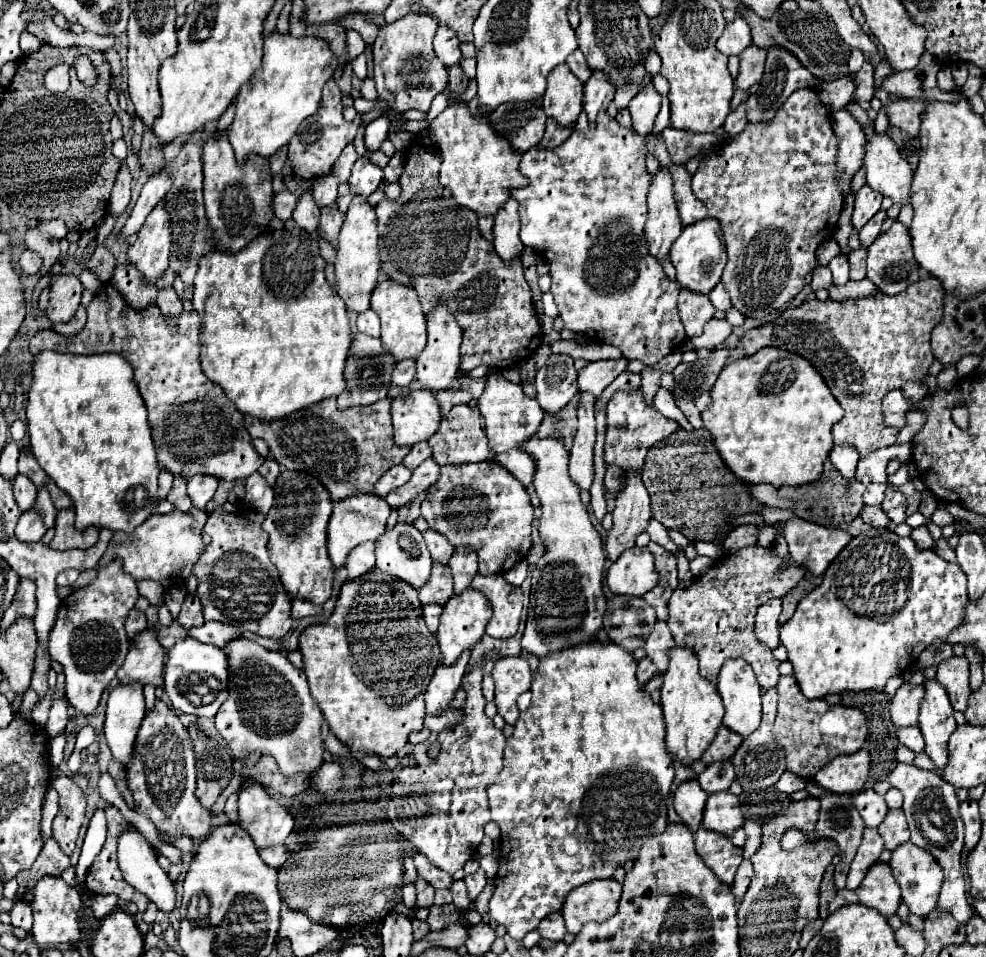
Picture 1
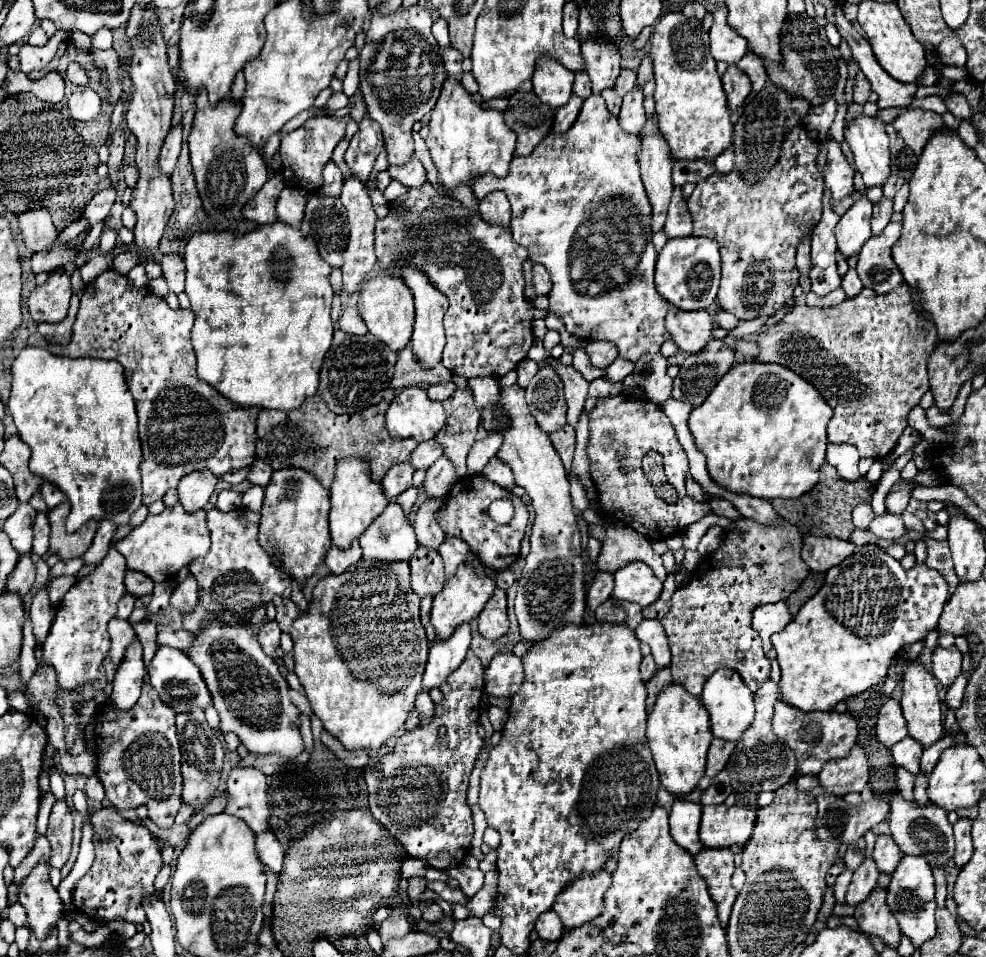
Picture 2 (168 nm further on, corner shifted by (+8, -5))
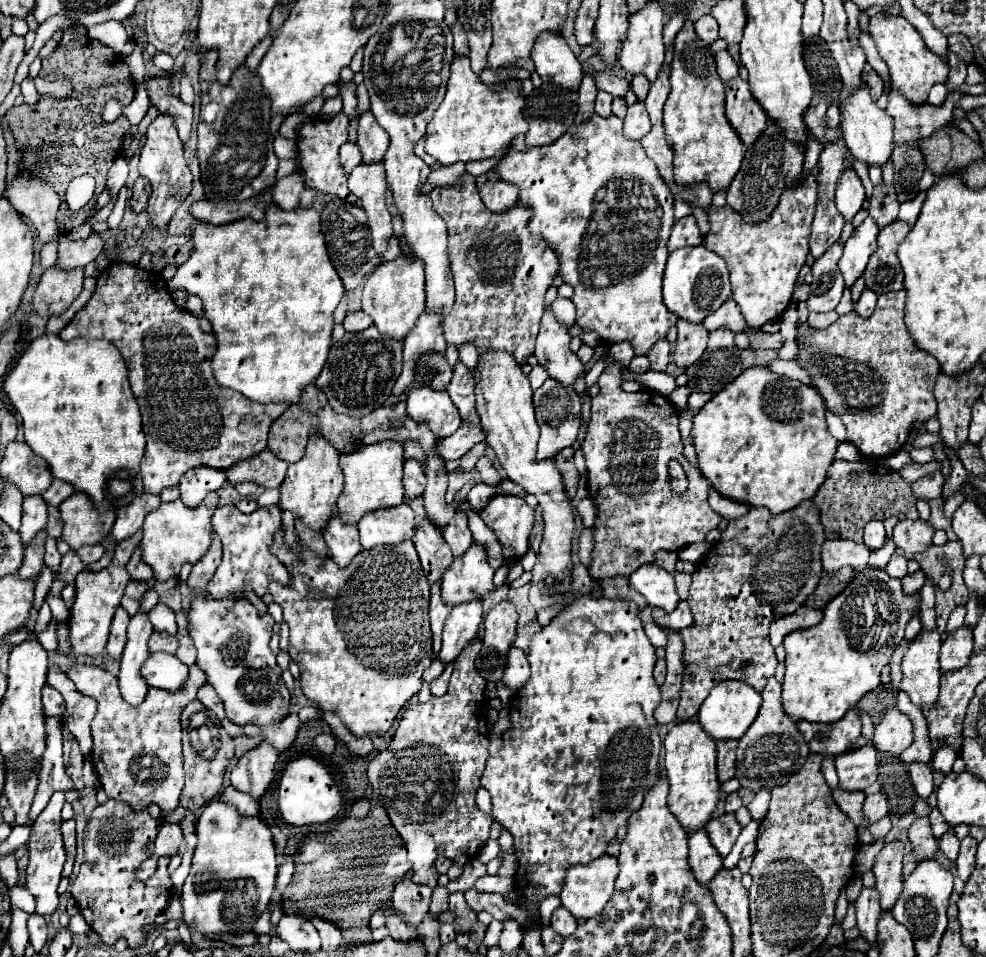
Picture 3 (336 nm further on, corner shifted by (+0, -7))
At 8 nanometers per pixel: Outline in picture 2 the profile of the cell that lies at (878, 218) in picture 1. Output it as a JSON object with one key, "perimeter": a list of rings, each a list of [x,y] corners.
{"perimeter":[[[882,197],[880,201],[876,201],[872,205],[874,205],[874,211],[872,211],[872,235],[880,235],[880,231],[890,223],[892,199]]]}

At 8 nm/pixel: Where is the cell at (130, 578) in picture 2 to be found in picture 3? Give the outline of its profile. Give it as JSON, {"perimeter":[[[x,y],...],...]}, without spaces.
{"perimeter":[[[140,547],[132,553],[126,569],[128,569],[132,581],[144,581],[144,583],[152,581],[152,569],[148,569],[148,565],[144,565],[144,561],[140,559]]]}

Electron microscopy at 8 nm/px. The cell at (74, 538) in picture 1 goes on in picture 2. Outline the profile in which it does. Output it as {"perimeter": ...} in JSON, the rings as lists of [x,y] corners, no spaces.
{"perimeter":[[[60,503],[60,507],[50,509],[48,519],[50,519],[50,527],[52,527],[52,537],[50,537],[50,553],[58,553],[60,559],[70,559],[70,557],[80,557],[88,551],[88,547],[92,545],[94,533],[98,529],[98,521],[90,519],[86,521],[78,531],[68,533],[66,531],[66,517],[70,513],[70,503]]]}

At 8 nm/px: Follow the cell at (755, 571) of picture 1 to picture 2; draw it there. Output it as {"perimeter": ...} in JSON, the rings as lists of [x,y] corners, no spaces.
{"perimeter":[[[746,517],[734,519],[726,531],[726,541],[720,543],[712,555],[702,557],[698,569],[688,575],[686,585],[678,587],[672,597],[672,611],[662,619],[662,627],[672,649],[672,681],[682,685],[694,697],[700,697],[706,679],[720,667],[730,667],[740,673],[752,691],[756,691],[770,677],[770,661],[762,651],[760,637],[752,629],[752,611],[760,605],[788,599],[788,595],[796,591],[810,573],[810,567],[804,567],[800,557],[804,535],[796,531],[796,527],[784,517],[778,517],[778,521],[778,525],[762,525]]]}

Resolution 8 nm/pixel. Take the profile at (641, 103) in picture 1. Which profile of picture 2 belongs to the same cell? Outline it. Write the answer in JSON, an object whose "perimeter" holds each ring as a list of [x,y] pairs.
{"perimeter":[[[632,89],[630,93],[624,95],[624,103],[620,109],[620,127],[628,133],[640,133],[640,127],[644,127],[646,123],[646,113],[644,113],[644,95],[640,89]]]}

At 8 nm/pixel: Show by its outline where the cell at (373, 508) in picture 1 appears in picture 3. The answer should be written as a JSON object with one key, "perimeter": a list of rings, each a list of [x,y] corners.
{"perimeter":[[[382,441],[366,445],[354,453],[340,455],[340,467],[344,471],[344,491],[338,497],[338,517],[350,525],[358,525],[360,517],[364,517],[364,513],[372,513],[372,509],[396,507],[404,503],[402,465],[404,447],[396,441]]]}

